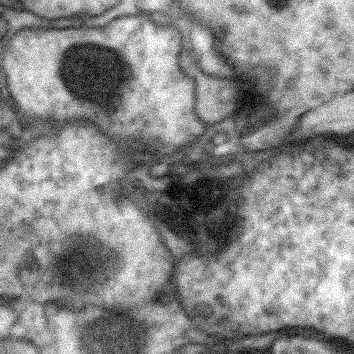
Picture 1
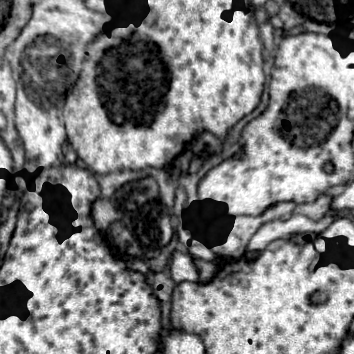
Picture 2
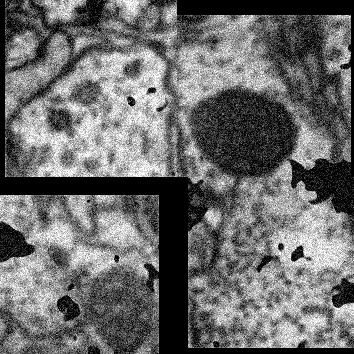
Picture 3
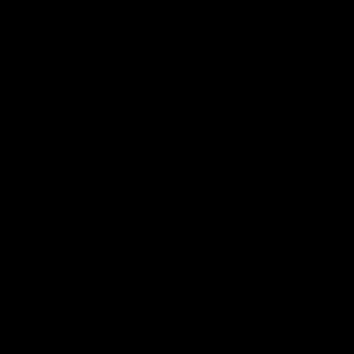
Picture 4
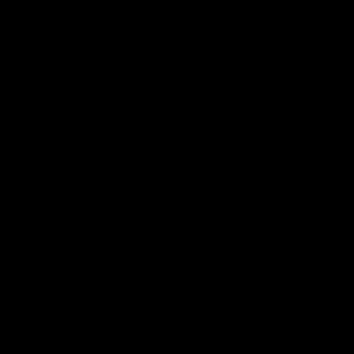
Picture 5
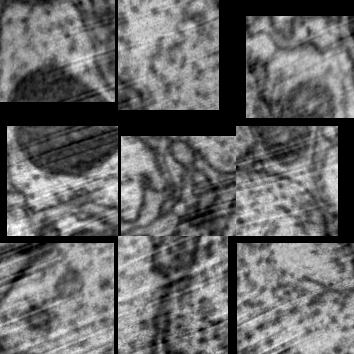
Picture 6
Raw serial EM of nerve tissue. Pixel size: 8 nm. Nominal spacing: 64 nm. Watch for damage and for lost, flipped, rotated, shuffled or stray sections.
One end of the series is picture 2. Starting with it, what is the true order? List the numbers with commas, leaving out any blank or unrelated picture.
2, 1, 6, 3

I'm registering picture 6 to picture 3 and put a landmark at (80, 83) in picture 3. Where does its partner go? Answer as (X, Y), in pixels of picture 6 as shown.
(61, 272)

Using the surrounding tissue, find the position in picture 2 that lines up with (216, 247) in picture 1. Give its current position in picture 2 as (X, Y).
(101, 220)

